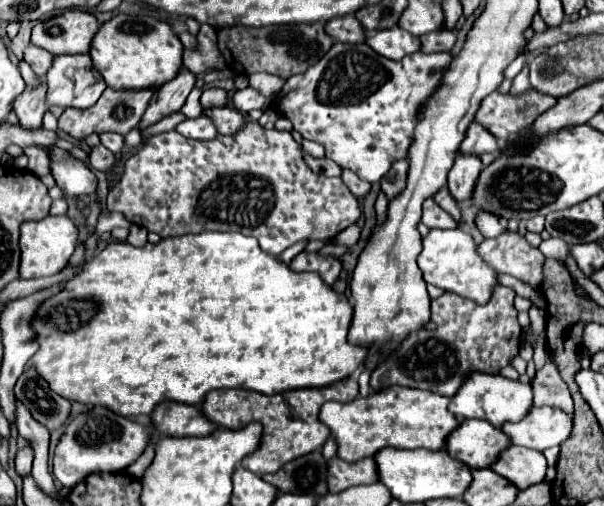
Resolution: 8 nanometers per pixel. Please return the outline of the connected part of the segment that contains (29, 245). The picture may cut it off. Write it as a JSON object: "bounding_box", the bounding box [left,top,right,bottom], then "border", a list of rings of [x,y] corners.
{"bounding_box":[21,214,79,278],"border":[[[63,214],[63,216],[47,216],[39,222],[25,222],[21,224],[21,278],[41,278],[41,276],[53,276],[61,272],[69,258],[73,256],[79,242],[79,228],[75,222]]]}

